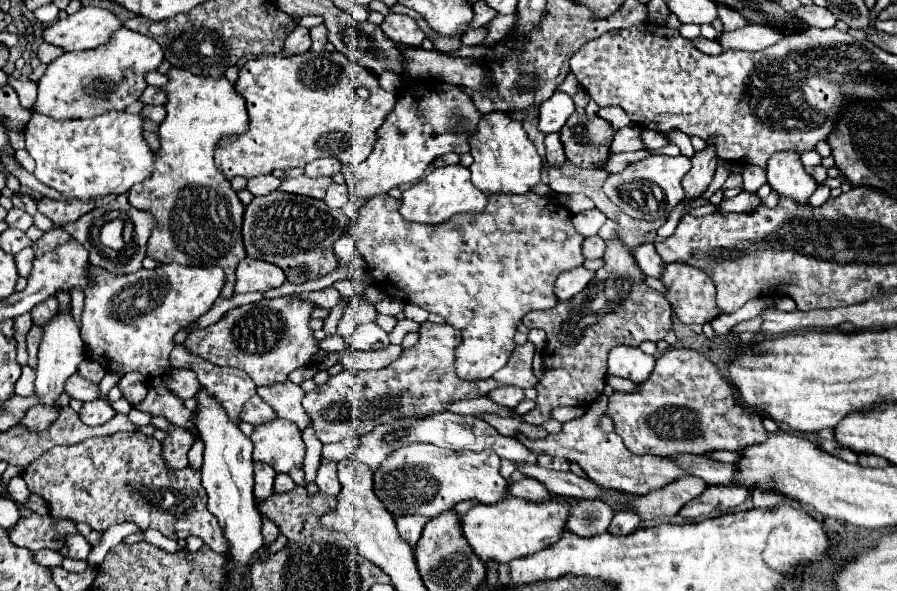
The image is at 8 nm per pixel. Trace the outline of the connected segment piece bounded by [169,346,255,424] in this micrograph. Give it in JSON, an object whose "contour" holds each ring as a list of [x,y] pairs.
{"contour":[[[175,346],[169,358],[173,368],[189,368],[197,374],[197,380],[207,388],[211,396],[219,400],[229,418],[239,424],[239,414],[243,404],[255,394],[253,380],[239,368],[213,366],[199,356],[185,352],[185,346]]]}

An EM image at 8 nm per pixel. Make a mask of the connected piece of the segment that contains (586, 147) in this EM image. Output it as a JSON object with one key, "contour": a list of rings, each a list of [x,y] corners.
{"contour":[[[577,112],[569,116],[559,132],[567,160],[579,168],[597,168],[609,156],[613,134],[615,130],[603,118],[587,116],[583,122],[583,114]]]}

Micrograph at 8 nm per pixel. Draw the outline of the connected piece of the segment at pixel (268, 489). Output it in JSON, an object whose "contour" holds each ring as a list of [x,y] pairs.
{"contour":[[[255,464],[253,466],[253,478],[255,478],[255,486],[253,486],[253,496],[257,506],[267,500],[273,494],[273,478],[275,478],[275,470],[269,468],[269,464]]]}

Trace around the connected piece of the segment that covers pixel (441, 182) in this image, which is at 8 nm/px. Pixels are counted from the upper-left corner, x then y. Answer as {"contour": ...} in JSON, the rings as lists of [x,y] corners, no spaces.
{"contour":[[[457,164],[457,166],[443,166],[435,168],[431,174],[427,174],[423,180],[413,184],[403,192],[401,198],[401,216],[409,222],[419,224],[441,224],[447,222],[451,216],[461,212],[481,212],[487,204],[487,194],[483,194],[479,188],[475,188],[469,180],[471,172],[469,168]]]}

